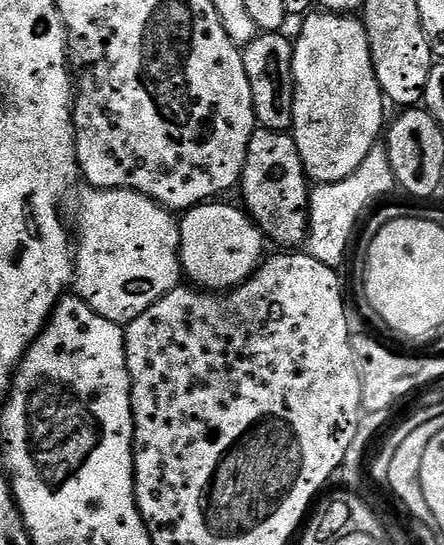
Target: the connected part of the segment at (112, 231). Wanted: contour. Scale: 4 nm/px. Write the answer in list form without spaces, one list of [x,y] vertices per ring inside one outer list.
[[[92,188],[79,200],[79,213],[75,224],[79,227],[77,243],[73,248],[75,258],[74,295],[88,304],[101,318],[126,326],[137,319],[153,302],[171,292],[181,284],[179,263],[179,225],[168,209],[145,194],[120,188]]]

